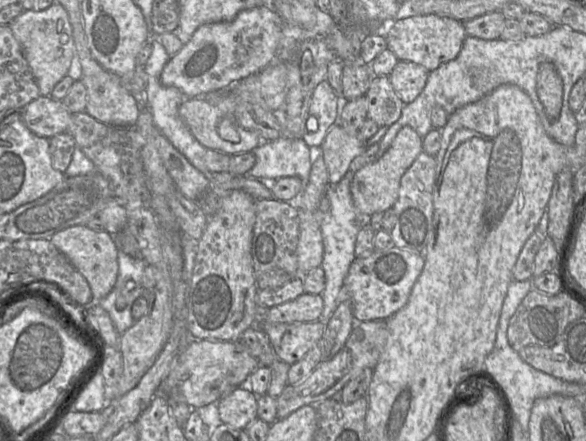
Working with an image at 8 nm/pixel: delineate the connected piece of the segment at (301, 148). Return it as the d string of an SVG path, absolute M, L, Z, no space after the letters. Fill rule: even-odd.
M279 137L263 141L253 151L255 165L246 174L262 181L275 181L283 177L298 177L302 191L307 186L312 167L310 148L302 138Z

